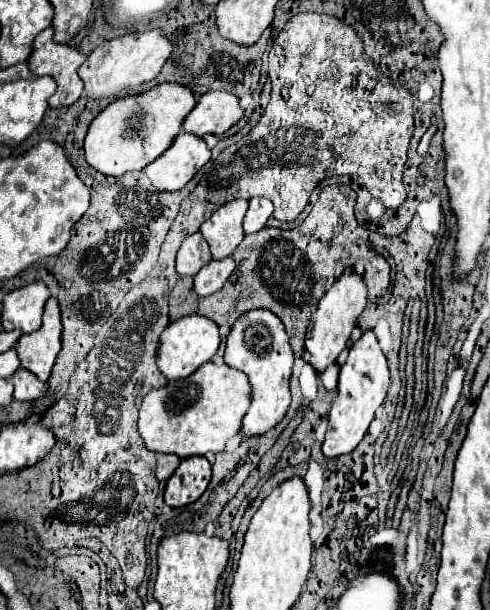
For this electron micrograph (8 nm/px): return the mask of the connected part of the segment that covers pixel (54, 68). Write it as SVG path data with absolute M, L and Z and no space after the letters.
M53 27L41 31L33 41L33 53L27 59L27 67L33 75L49 75L57 83L55 95L49 99L51 107L73 105L83 95L83 81L77 75L85 55L69 45L59 45L53 39Z

